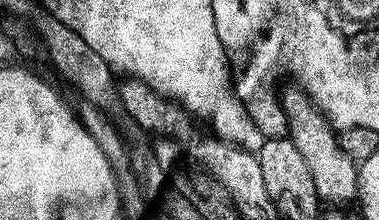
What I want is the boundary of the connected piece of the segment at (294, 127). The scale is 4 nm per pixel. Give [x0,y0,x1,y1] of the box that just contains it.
[281,91,359,202]

